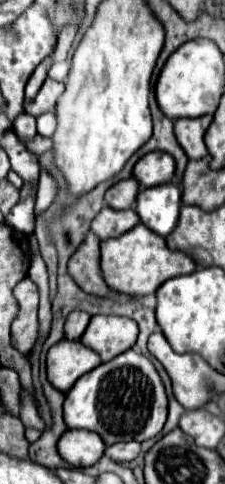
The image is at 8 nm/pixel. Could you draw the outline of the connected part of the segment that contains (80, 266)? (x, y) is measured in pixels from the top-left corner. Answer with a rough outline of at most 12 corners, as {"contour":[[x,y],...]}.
{"contour":[[89,233],[69,259],[69,275],[85,291],[113,295],[101,279],[99,239]]}

